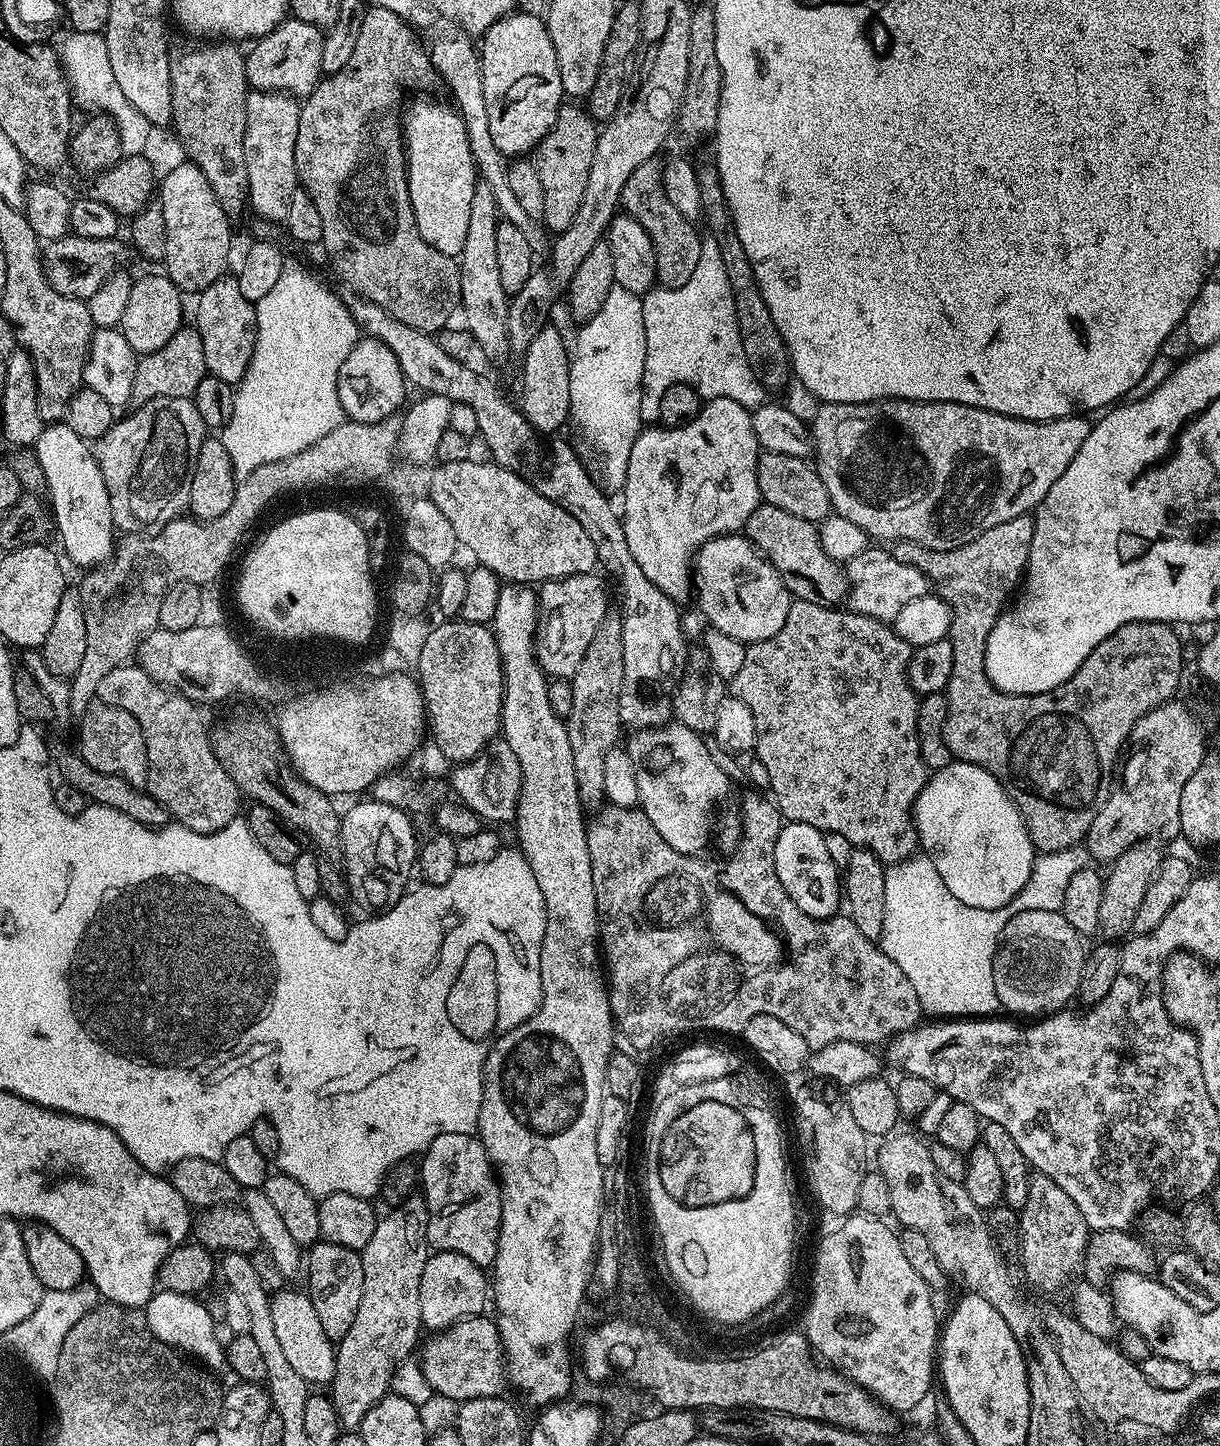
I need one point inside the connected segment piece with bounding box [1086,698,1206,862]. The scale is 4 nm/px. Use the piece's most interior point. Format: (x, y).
(1167, 743)

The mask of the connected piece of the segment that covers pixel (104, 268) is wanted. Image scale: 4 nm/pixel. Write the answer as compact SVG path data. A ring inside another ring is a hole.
M69 234L57 240L47 241L42 252L44 273L56 290L67 296L76 296L87 302L114 272L128 260L130 248L123 239L82 238Z

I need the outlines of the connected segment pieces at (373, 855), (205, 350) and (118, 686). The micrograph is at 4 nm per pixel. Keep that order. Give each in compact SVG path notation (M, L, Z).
M364 798L347 813L343 813L342 846L343 867L348 868L348 884L352 892L368 910L383 910L397 904L409 887L408 879L414 876L418 839L412 833L409 813L402 808L384 804L375 798Z
M225 274L209 288L199 293L196 304L195 327L200 330L202 354L206 354L209 373L222 382L239 384L250 366L250 358L256 345L256 306L242 294L235 275Z
M136 662L110 670L110 674L106 674L106 678L102 678L102 683L98 685L96 699L110 706L118 706L118 710L126 710L126 714L134 714L138 726L142 726L148 755L146 791L167 810L175 823L195 832L221 832L230 821L237 819L239 812L236 811L240 808L242 793L230 778L230 774L226 774L222 762L218 762L216 751L212 748L209 729L204 729L204 724L200 721L201 709L193 701L187 700L181 692L157 682Z

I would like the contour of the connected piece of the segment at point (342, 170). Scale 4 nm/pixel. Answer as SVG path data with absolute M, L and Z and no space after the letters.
M369 7L362 18L362 30L358 30L358 42L354 42L354 54L350 60L337 72L325 75L320 83L303 97L298 118L298 138L294 142L294 166L299 187L305 188L314 198L314 206L318 206L319 217L322 218L322 248L328 251L336 272L341 276L343 283L348 285L359 296L364 296L372 303L376 303L384 310L398 318L400 322L412 326L416 330L435 334L449 323L452 311L457 311L460 301L459 268L455 259L442 250L434 250L422 234L418 234L414 222L414 210L410 206L410 190L408 189L408 170L406 167L406 145L402 135L402 104L400 99L404 96L404 88L416 88L434 76L431 58L423 39L416 37L416 32L411 28L405 17L394 14L394 10L386 8Z

